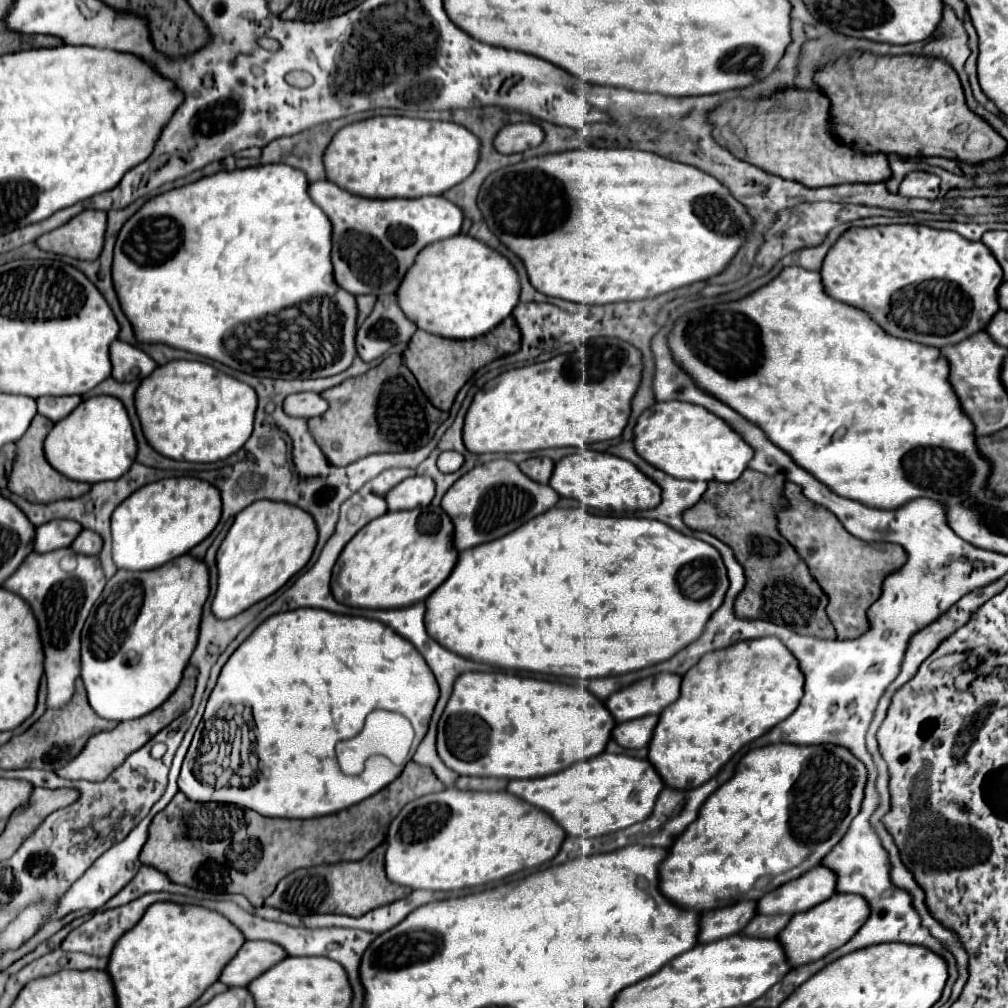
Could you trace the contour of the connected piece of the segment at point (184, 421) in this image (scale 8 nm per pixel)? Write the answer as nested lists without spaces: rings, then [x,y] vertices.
[[[169,361],[145,377],[135,393],[137,415],[149,445],[177,461],[215,463],[235,455],[253,433],[257,393],[247,383],[203,361]]]

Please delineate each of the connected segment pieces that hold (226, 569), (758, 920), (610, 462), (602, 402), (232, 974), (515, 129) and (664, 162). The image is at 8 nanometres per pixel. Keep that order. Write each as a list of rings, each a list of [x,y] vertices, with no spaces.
[[[257,501],[243,509],[217,551],[217,593],[211,611],[217,619],[231,619],[257,601],[281,589],[301,571],[315,549],[317,529],[309,513],[287,503]]]
[[[753,917],[749,925],[741,931],[745,937],[763,937],[773,939],[779,935],[779,931],[787,925],[791,917]]]
[[[589,448],[563,457],[551,475],[549,485],[561,497],[575,497],[585,507],[599,509],[599,511],[643,511],[653,509],[661,501],[661,489],[649,477],[645,477],[631,461],[609,455],[606,452],[594,451]]]
[[[597,337],[589,341],[587,353],[565,353],[545,363],[511,369],[485,383],[475,395],[467,415],[463,441],[471,453],[515,453],[549,447],[583,447],[597,441],[621,437],[631,415],[633,397],[643,377],[643,355],[631,343],[617,337]]]
[[[245,941],[237,955],[221,971],[219,981],[227,987],[247,987],[255,977],[259,977],[285,957],[287,953],[283,953],[283,949],[275,943]]]
[[[513,123],[505,125],[495,137],[495,149],[499,153],[523,153],[531,147],[539,147],[545,139],[545,131],[537,123]]]
[[[581,147],[575,151],[563,151],[563,153],[551,153],[551,155],[541,155],[533,159],[525,159],[517,165],[509,165],[507,169],[499,169],[487,177],[483,183],[483,189],[479,191],[479,201],[477,201],[489,229],[515,253],[523,259],[527,267],[527,275],[531,285],[551,297],[559,297],[565,301],[581,303],[581,305],[607,305],[607,303],[619,303],[619,301],[643,301],[651,297],[659,297],[663,293],[681,289],[691,283],[699,283],[705,279],[711,279],[719,273],[723,273],[739,249],[747,243],[749,233],[753,231],[753,217],[749,215],[747,207],[739,203],[731,191],[719,183],[713,175],[701,171],[699,167],[685,165],[671,161],[667,157],[661,157],[657,153],[647,153],[647,151],[637,151],[637,149],[597,149],[597,147]]]

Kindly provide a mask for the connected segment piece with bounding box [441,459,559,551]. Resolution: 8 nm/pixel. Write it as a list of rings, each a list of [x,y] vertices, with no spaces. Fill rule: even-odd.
[[[493,459],[465,473],[445,493],[441,505],[455,525],[455,547],[459,551],[499,539],[557,503],[559,495],[549,487],[531,481],[519,465],[509,459]]]

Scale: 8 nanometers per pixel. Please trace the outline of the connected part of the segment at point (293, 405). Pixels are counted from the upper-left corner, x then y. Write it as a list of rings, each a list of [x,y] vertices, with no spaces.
[[[313,391],[293,393],[283,403],[283,409],[285,409],[287,415],[305,417],[305,419],[323,415],[327,411],[327,407],[329,407],[329,403],[319,393],[313,393]]]

